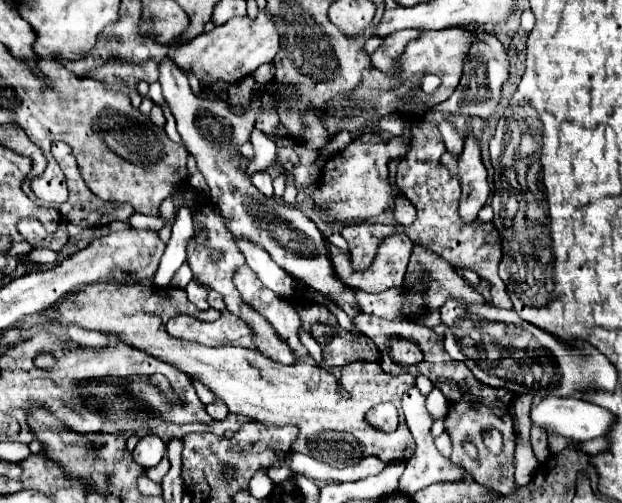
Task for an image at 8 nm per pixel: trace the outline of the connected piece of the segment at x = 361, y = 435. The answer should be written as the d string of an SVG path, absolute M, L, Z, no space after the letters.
M98 282L98 284L88 284L84 288L80 288L78 292L66 294L64 300L56 306L46 310L46 318L68 328L68 326L80 326L86 330L98 330L98 332L114 332L118 334L124 342L128 342L128 346L136 346L138 350L144 350L146 354L152 354L154 358L160 358L162 362L168 362L172 366L176 366L178 370L184 370L184 374L188 374L190 378L198 380L198 382L206 382L207 386L226 406L230 412L234 414L242 414L248 416L250 420L262 422L266 426L286 426L286 424L294 424L298 426L298 436L296 442L292 444L292 452L300 452L306 456L312 456L316 460L324 460L328 462L328 456L332 458L340 458L344 464L338 464L338 468L344 468L348 464L354 464L354 460L362 460L370 454L378 456L384 464L390 462L402 462L408 460L404 456L410 456L414 452L414 438L410 434L408 426L404 421L404 416L400 414L400 422L398 430L392 434L382 434L376 432L374 428L370 428L364 420L366 412L370 408L374 408L380 402L392 402L396 408L401 407L401 398L403 393L412 385L415 385L416 377L405 373L398 376L386 374L378 362L354 362L342 368L342 376L336 382L338 386L334 386L334 390L330 390L330 384L324 384L324 396L320 394L322 382L320 382L320 372L314 372L314 360L306 358L306 360L296 360L292 366L284 366L278 364L270 358L266 358L264 354L260 354L254 348L238 348L238 366L236 366L236 354L230 354L226 350L218 350L218 348L210 348L210 346L200 346L196 342L186 342L186 340L178 340L172 338L166 332L166 322L176 316L176 314L194 314L198 312L198 308L186 298L186 292L180 288L152 288L146 284L112 284L112 282Z

